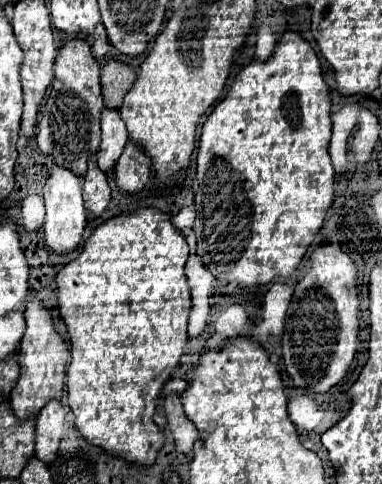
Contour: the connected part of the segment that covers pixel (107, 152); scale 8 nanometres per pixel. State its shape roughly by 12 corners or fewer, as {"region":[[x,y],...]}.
{"region":[[117,111],[101,113],[103,173],[113,169],[129,141]]}

